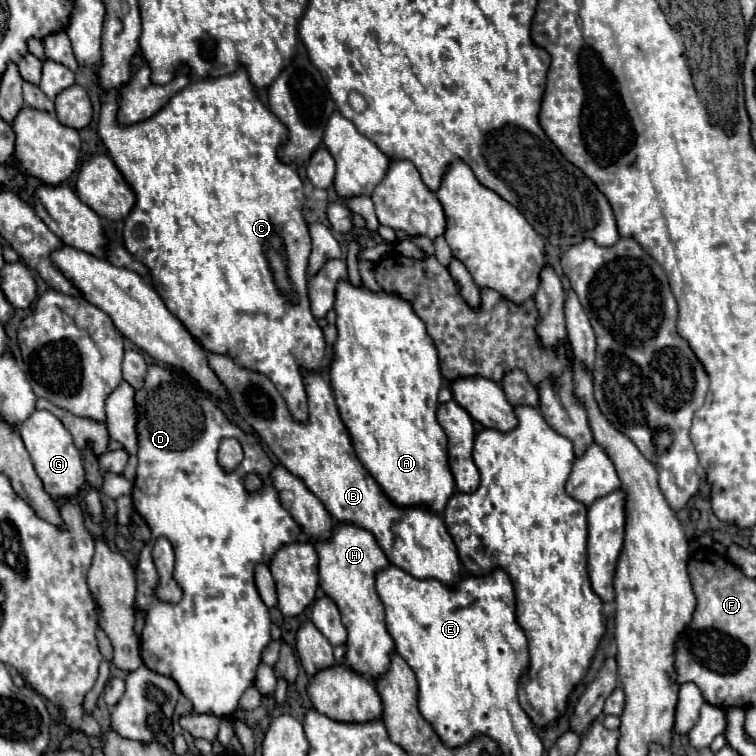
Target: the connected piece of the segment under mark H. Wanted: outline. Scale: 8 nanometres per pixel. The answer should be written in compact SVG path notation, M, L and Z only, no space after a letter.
M338 523L332 529L330 539L316 541L314 549L320 557L320 587L328 597L332 597L332 601L336 601L344 627L348 629L346 665L376 679L384 669L388 669L390 651L394 651L394 641L388 635L384 621L384 605L374 587L376 571L388 567L388 559L378 547L374 535L352 523Z

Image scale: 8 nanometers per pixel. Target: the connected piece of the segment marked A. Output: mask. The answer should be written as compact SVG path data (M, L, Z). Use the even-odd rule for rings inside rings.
M348 279L338 281L336 285L336 303L334 303L334 311L336 311L336 329L338 329L338 337L336 343L332 345L334 351L334 359L330 363L330 385L334 389L334 399L340 411L340 417L344 421L344 425L348 427L352 441L354 441L354 449L362 461L362 465L372 473L372 477L378 481L378 485L382 487L382 491L388 495L390 501L394 501L396 505L424 505L432 511L442 511L448 503L448 499L454 493L454 479L448 467L448 449L446 449L446 435L442 431L442 427L436 421L436 409L438 409L438 391L442 387L442 375L440 375L440 367L438 367L438 353L434 347L434 341L428 337L424 321L414 313L412 303L406 301L404 297L400 297L398 293L388 293L384 289L380 291L370 291L364 285L352 285Z

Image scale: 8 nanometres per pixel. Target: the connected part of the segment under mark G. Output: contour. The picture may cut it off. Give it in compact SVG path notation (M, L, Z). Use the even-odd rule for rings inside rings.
M36 409L24 423L20 423L20 437L34 461L34 469L42 479L46 493L50 493L52 499L60 499L62 495L74 497L84 483L84 467L80 451L74 447L72 435L66 431L60 419L56 419L50 411Z

